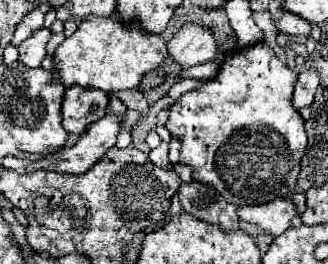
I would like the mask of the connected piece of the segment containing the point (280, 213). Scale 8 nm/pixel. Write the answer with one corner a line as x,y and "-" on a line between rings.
274,199
264,205
252,205
252,207
240,207
238,217
242,221
248,221
252,225
262,227
270,235
282,235
296,217
296,205
290,199

